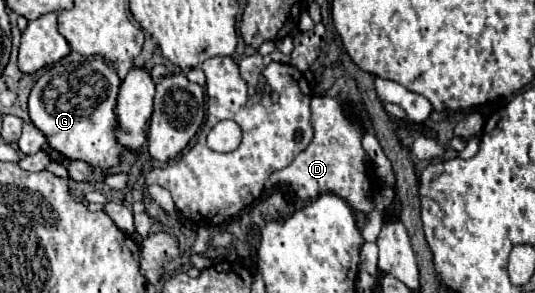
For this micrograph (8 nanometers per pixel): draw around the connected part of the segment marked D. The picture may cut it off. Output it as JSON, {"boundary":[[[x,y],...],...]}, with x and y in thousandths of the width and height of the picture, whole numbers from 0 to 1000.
{"boundary":[[[583,331],[583,440],[587,468],[579,495],[531,577],[508,590],[497,618],[497,652],[520,631],[542,631],[546,652],[564,686],[587,686],[602,659],[624,659],[639,672],[654,706],[677,727],[692,727],[695,713],[695,618],[684,590],[688,529],[677,509],[677,447],[665,420],[650,413],[643,392],[643,365],[628,331]]]}

